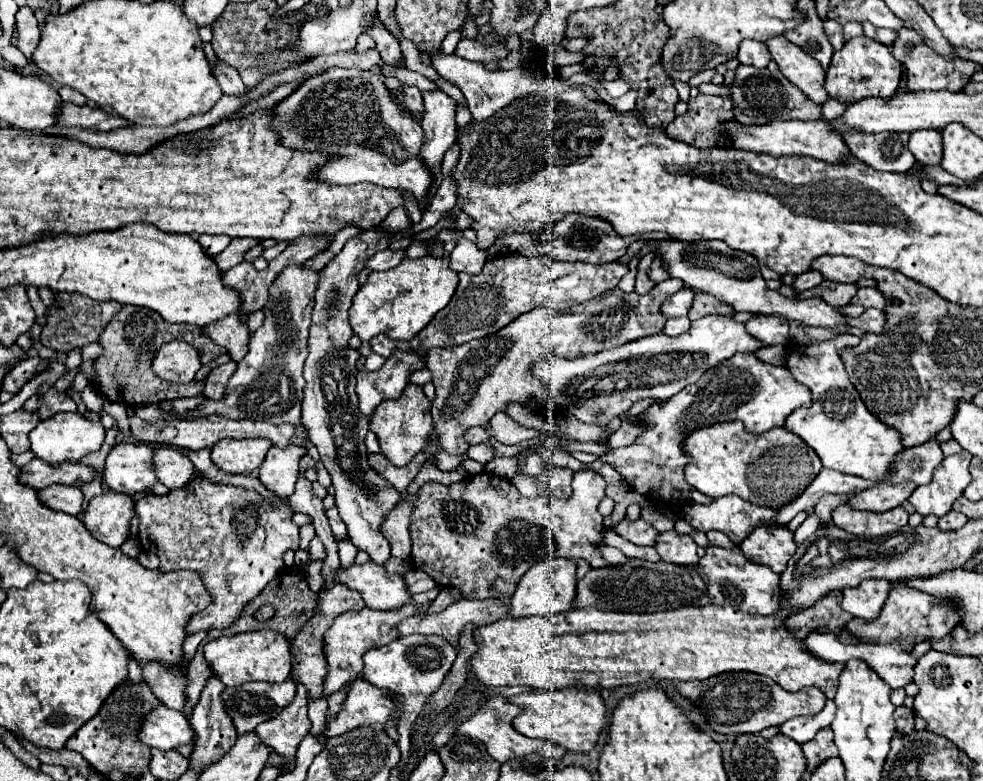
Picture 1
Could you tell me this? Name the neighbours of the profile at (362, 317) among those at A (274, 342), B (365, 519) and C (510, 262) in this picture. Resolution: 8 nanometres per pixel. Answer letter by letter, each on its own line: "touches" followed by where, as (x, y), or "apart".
A: apart
B: touches (349, 309)
C: touches (426, 324)

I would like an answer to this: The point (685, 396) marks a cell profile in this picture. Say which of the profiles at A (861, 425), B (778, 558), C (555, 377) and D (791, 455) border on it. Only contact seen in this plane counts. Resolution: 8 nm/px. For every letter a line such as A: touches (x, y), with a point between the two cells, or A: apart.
A: touches (802, 385)
B: touches (754, 529)
C: touches (705, 371)
D: touches (711, 425)

